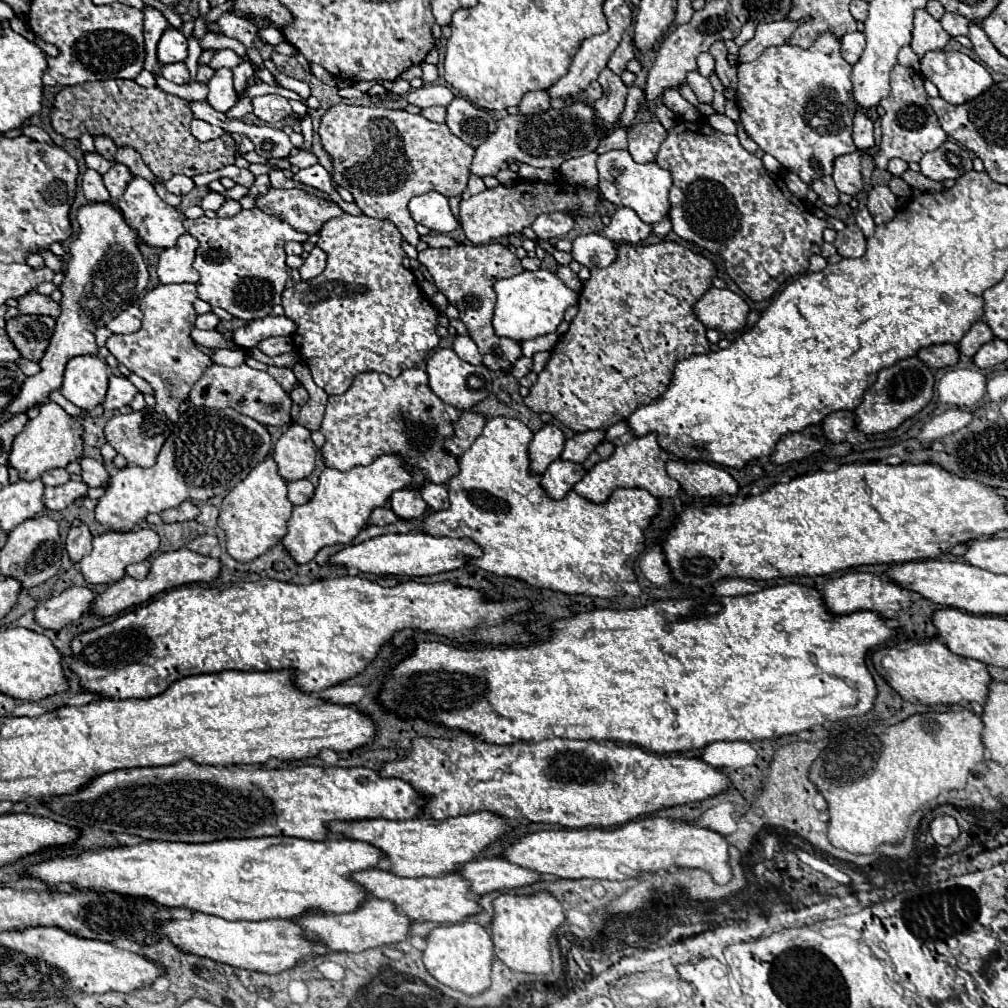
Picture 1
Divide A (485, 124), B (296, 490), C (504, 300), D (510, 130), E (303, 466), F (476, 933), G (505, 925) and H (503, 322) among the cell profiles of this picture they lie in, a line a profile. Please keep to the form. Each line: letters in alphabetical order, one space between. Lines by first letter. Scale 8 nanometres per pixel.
A
B
C H
D
E
F
G

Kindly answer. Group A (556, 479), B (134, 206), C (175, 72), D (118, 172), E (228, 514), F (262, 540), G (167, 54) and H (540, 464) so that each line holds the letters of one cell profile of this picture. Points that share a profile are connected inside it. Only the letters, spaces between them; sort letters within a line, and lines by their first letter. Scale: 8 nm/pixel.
A
B
C
D
E F
G
H

